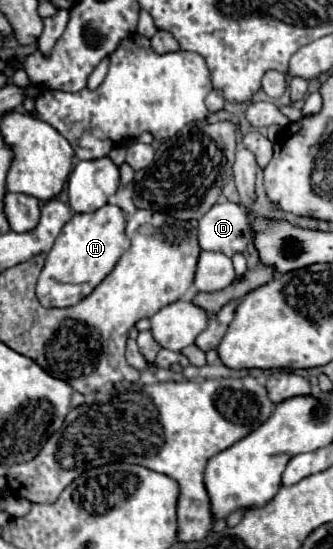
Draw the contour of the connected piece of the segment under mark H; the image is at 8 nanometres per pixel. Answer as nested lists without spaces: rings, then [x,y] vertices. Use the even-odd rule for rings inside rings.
[[[105,205],[95,213],[75,213],[45,257],[45,267],[37,281],[37,299],[43,307],[71,307],[79,303],[113,271],[127,247],[125,215],[117,205]]]

